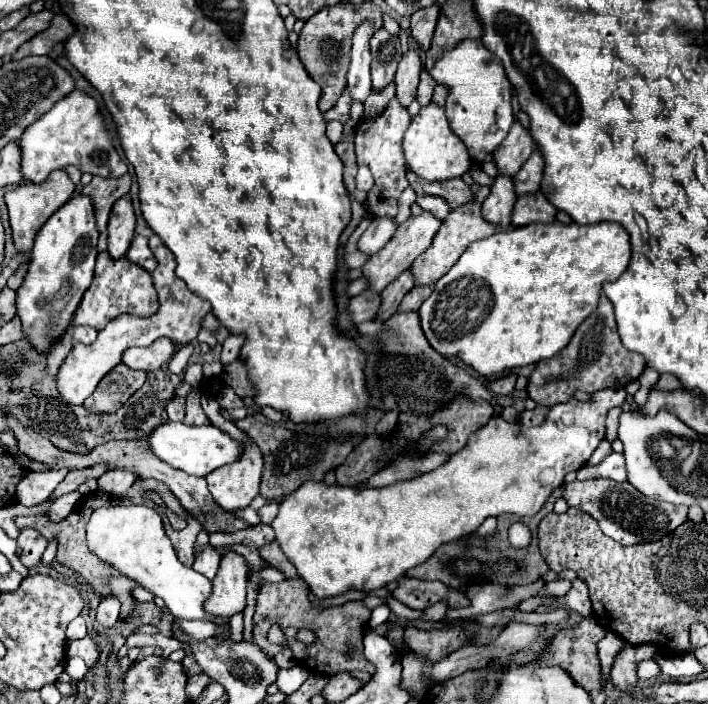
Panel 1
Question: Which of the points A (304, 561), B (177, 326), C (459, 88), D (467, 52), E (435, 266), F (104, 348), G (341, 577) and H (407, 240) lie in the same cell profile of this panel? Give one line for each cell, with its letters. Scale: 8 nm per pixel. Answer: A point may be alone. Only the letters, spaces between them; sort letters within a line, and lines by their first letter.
A G
B F
C D
E
H

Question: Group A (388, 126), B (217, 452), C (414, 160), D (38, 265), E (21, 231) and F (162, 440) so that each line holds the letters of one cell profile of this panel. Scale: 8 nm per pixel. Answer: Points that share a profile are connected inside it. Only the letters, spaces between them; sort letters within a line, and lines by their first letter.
A
B F
C
D
E

